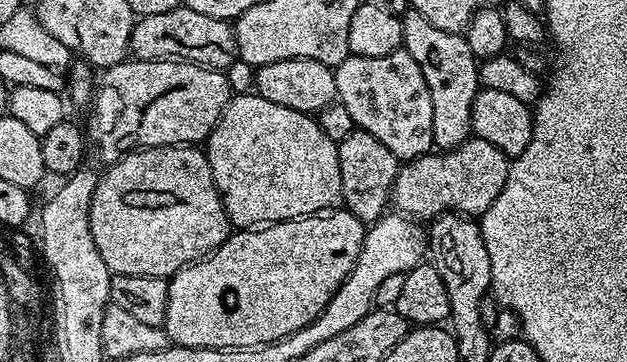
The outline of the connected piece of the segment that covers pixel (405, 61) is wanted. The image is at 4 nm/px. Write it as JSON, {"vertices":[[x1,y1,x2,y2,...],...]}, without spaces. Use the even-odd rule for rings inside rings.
{"vertices":[[405,49,383,58,349,55,334,69,339,103,345,106,361,131,384,143,402,162,424,156,433,149,432,98,420,66]]}

